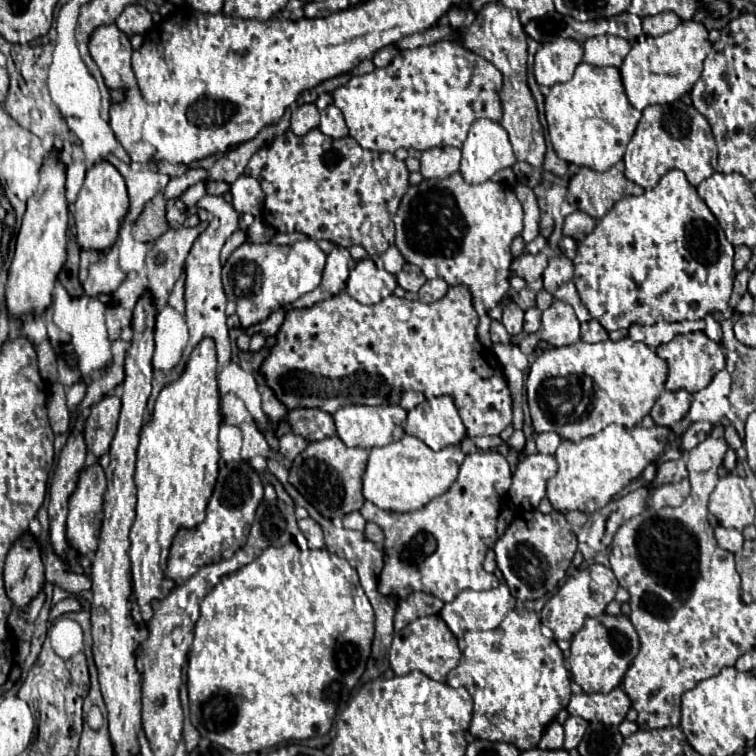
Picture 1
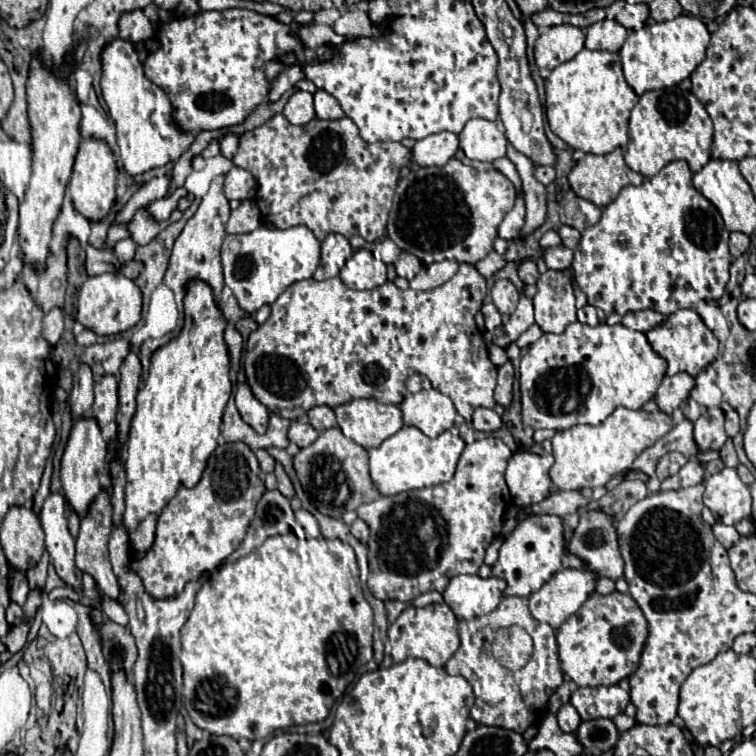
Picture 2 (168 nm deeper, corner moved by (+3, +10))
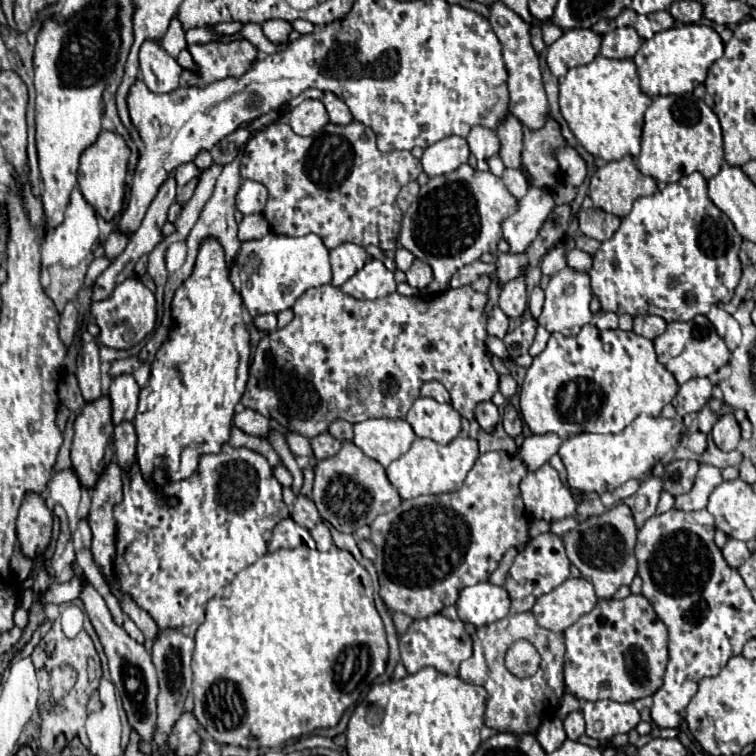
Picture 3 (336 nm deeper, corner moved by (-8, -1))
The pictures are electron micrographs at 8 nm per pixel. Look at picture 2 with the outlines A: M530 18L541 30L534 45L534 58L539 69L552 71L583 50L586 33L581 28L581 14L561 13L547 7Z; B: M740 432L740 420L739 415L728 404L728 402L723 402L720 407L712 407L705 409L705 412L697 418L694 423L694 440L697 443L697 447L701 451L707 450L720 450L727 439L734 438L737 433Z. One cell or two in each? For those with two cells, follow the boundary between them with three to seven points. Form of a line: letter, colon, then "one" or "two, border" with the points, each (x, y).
A: two, border (580, 28), (570, 23), (561, 23), (551, 25), (541, 31)
B: two, border (720, 406), (724, 414), (723, 428), (728, 438)

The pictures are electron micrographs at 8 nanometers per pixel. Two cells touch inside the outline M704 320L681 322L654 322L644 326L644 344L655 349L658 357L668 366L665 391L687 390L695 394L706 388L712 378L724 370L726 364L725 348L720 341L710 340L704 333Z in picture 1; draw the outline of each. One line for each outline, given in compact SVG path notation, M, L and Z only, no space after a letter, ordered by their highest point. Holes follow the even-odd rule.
M704 320L681 322L654 322L650 326L644 326L644 344L649 348L658 348L660 344L671 342L679 334L691 334L692 332L704 331Z
M704 331L679 334L671 342L660 344L658 348L655 348L655 352L668 366L665 391L687 390L690 394L695 394L695 392L706 388L712 378L724 370L725 351L720 341L710 340Z

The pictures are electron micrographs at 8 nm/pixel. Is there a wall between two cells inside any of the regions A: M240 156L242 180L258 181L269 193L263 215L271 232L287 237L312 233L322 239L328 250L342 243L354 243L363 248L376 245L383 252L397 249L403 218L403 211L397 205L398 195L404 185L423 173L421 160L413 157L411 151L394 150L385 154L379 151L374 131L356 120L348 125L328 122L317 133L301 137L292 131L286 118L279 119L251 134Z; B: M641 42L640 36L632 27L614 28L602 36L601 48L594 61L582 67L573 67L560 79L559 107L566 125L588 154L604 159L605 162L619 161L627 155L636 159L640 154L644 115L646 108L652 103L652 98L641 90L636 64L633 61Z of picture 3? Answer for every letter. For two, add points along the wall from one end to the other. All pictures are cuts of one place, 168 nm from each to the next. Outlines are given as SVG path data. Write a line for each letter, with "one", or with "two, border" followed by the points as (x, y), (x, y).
A: one
B: two, border (598, 54), (608, 58), (632, 59)

